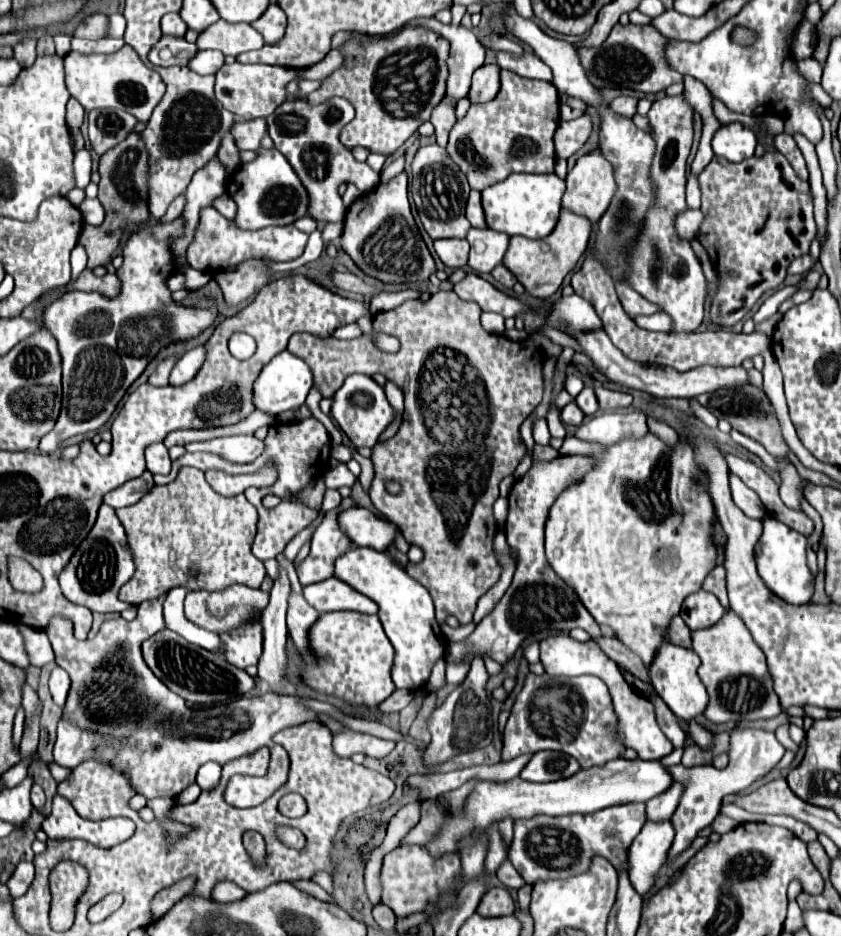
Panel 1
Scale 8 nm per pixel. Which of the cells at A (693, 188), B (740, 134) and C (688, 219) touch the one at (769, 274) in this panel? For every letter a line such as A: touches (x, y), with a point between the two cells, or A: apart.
A: touches (701, 191)
B: touches (732, 161)
C: touches (701, 224)

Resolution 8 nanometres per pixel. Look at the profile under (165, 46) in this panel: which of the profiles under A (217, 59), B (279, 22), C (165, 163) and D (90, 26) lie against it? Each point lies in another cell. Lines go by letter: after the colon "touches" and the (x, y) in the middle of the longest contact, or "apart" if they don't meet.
A: touches (192, 57)
B: apart
C: touches (177, 65)
D: apart

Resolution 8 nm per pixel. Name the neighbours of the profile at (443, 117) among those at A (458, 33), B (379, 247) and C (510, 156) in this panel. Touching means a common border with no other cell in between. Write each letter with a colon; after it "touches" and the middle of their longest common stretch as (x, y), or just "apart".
A: touches (450, 102)
B: apart
C: touches (449, 132)

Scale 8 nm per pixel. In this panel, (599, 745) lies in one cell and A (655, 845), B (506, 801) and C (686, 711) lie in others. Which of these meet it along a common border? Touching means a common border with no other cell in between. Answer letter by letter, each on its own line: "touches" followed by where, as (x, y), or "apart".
A: apart
B: touches (600, 764)
C: apart

